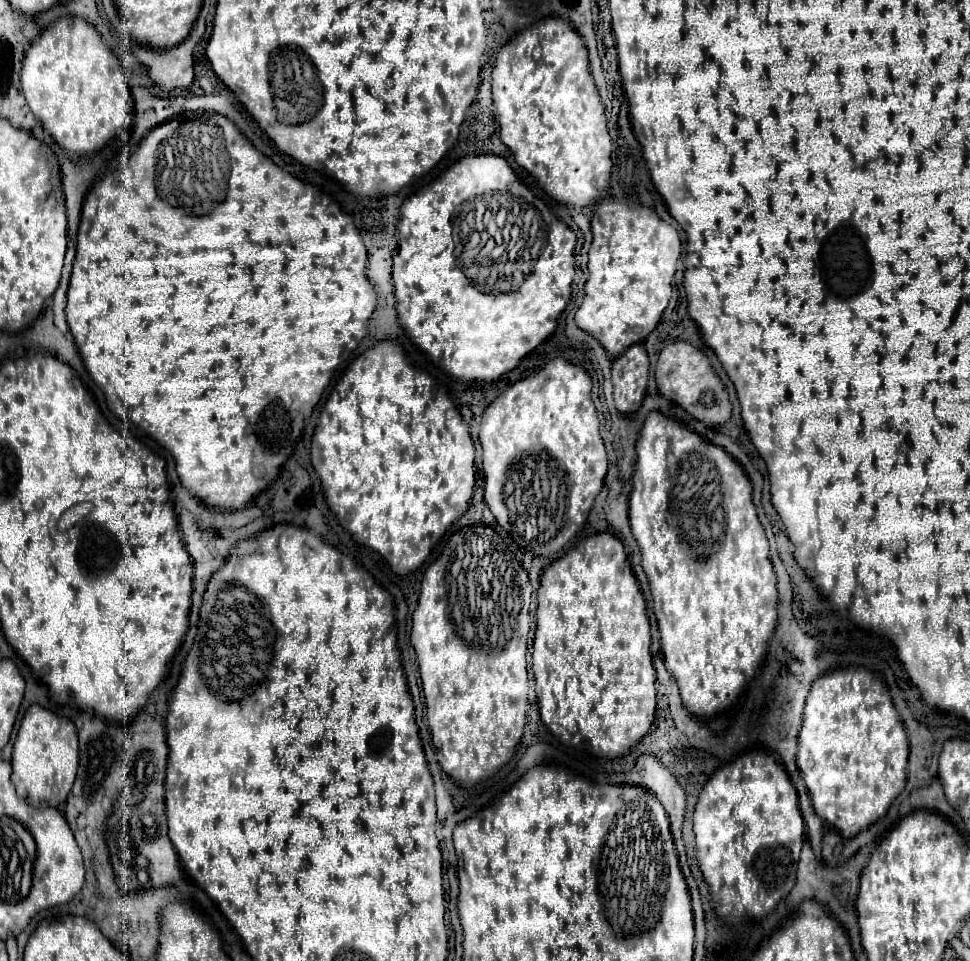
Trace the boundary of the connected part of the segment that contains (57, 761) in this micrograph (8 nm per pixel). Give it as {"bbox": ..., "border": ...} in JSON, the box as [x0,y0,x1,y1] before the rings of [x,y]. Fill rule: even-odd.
{"bbox":[11,703,79,807],"border":[[[39,703],[31,705],[21,719],[11,765],[11,781],[17,787],[17,795],[21,799],[27,799],[31,805],[45,801],[53,807],[61,807],[69,795],[69,789],[73,787],[79,765],[79,741],[73,721],[41,707]]]}

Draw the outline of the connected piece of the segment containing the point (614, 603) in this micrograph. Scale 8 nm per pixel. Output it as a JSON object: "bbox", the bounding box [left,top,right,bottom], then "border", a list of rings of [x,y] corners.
{"bbox":[533,533,655,759],"border":[[[597,533],[583,543],[579,543],[575,549],[571,549],[567,555],[545,567],[541,575],[541,587],[537,591],[537,633],[533,641],[533,673],[535,673],[535,689],[537,689],[537,703],[541,721],[551,729],[555,737],[559,737],[563,743],[579,743],[581,739],[589,741],[593,751],[599,757],[615,759],[623,753],[627,753],[635,743],[639,743],[645,733],[649,731],[653,719],[655,719],[655,669],[653,669],[653,657],[649,651],[651,645],[651,633],[649,633],[649,617],[647,617],[647,605],[643,599],[643,593],[639,589],[639,583],[633,575],[633,569],[627,561],[623,543],[611,535],[611,533]]]}

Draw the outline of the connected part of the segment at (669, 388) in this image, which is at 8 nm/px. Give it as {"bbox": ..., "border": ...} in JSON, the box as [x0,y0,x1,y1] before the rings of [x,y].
{"bbox":[655,341,731,427],"border":[[[677,341],[677,343],[667,345],[659,353],[655,377],[657,377],[659,391],[667,399],[687,409],[697,421],[703,421],[709,427],[717,427],[717,425],[723,425],[731,417],[731,401],[729,401],[729,393],[723,381],[715,375],[707,355],[695,349],[691,343]]]}

